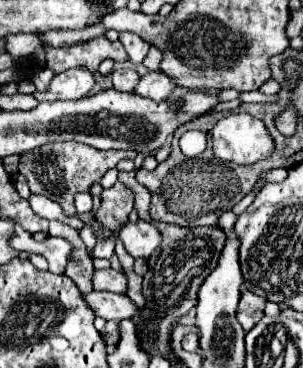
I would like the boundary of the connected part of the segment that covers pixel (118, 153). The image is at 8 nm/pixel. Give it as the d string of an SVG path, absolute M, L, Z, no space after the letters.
M54 142L54 144L44 144L40 148L34 148L26 154L20 156L18 172L28 180L30 192L32 194L42 194L62 206L62 210L68 216L76 216L74 208L74 194L76 192L88 192L92 184L100 182L102 176L114 168L122 158L136 158L136 152L132 150L94 150L86 144L78 142Z

